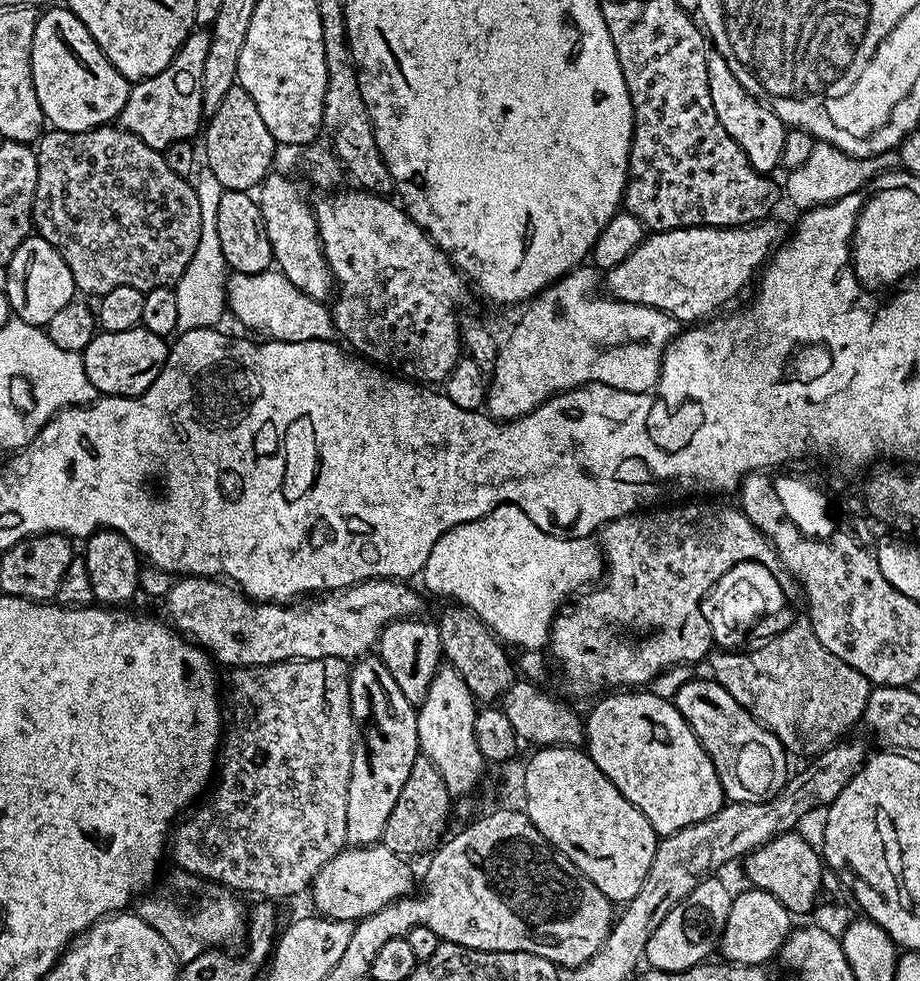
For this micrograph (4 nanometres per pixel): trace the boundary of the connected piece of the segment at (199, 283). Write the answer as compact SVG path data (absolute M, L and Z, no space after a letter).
M207 170L195 173L194 187L198 194L198 206L202 210L202 234L198 234L198 250L194 250L190 266L186 266L186 270L174 285L178 302L176 326L180 332L216 328L219 320L226 316L226 265L222 242L218 242L218 202L222 202L225 188L219 184L214 174Z

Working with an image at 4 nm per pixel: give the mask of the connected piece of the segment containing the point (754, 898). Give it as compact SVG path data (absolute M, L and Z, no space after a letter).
M745 887L745 892L737 891L732 898L732 909L730 910L730 918L724 927L724 933L720 935L718 952L729 964L763 964L769 963L768 959L775 957L784 940L788 937L788 933L794 927L793 913L786 910L786 906L782 906L782 902L778 902L778 898L774 898L774 894L765 892L763 888Z

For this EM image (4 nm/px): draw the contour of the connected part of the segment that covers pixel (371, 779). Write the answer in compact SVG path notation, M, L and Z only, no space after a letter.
M369 654L357 659L351 665L348 685L352 691L352 719L358 735L352 749L350 790L346 798L346 838L349 845L366 848L369 844L379 844L383 841L386 818L390 818L390 810L394 810L394 802L398 802L398 794L402 794L406 778L410 778L410 766L414 766L414 762L421 755L417 709L408 701L406 694L398 690L398 682L390 678L390 670L386 670L379 655Z

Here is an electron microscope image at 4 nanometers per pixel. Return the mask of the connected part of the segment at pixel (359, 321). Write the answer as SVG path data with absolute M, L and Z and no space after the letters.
M372 190L344 191L324 194L314 204L324 257L332 272L332 279L338 285L338 296L340 292L340 301L336 305L333 303L330 308L337 333L341 337L344 335L349 340L347 343L351 351L363 359L395 370L401 377L413 382L425 386L439 385L448 379L456 363L462 359L460 321L456 307L467 298L469 285L453 260L409 218L399 203L391 204L368 192Z

